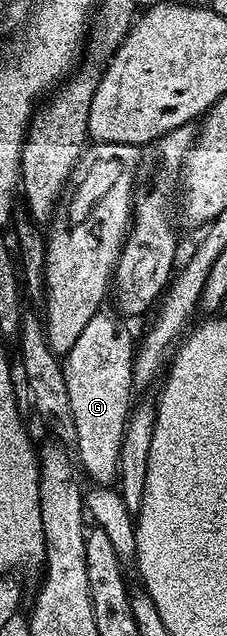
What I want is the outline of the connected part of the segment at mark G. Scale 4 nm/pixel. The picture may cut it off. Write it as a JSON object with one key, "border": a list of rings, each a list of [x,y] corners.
{"border":[[[107,311],[96,313],[94,319],[90,319],[90,323],[86,323],[82,335],[78,335],[74,347],[70,347],[70,351],[62,361],[72,412],[76,459],[83,474],[85,471],[93,484],[103,486],[111,486],[119,476],[121,441],[124,438],[128,414],[134,405],[134,400],[132,401],[134,341],[132,345],[132,333],[123,325],[125,322],[115,312],[112,313],[107,313]]]}

